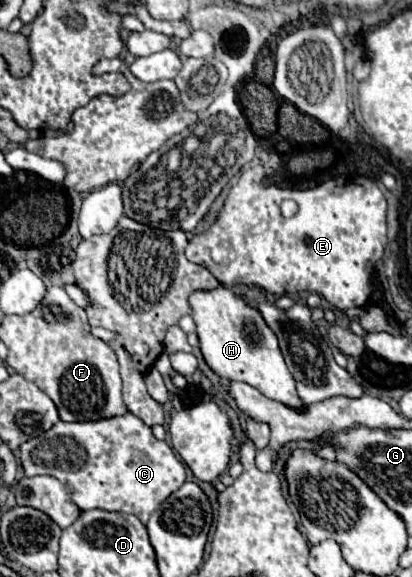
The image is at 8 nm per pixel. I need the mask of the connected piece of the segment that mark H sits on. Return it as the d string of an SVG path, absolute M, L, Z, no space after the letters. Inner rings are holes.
M222 285L212 291L192 293L190 307L202 355L214 373L230 381L244 381L258 389L264 397L280 401L290 409L304 411L304 401L300 401L296 393L296 383L284 363L278 339L254 307Z

